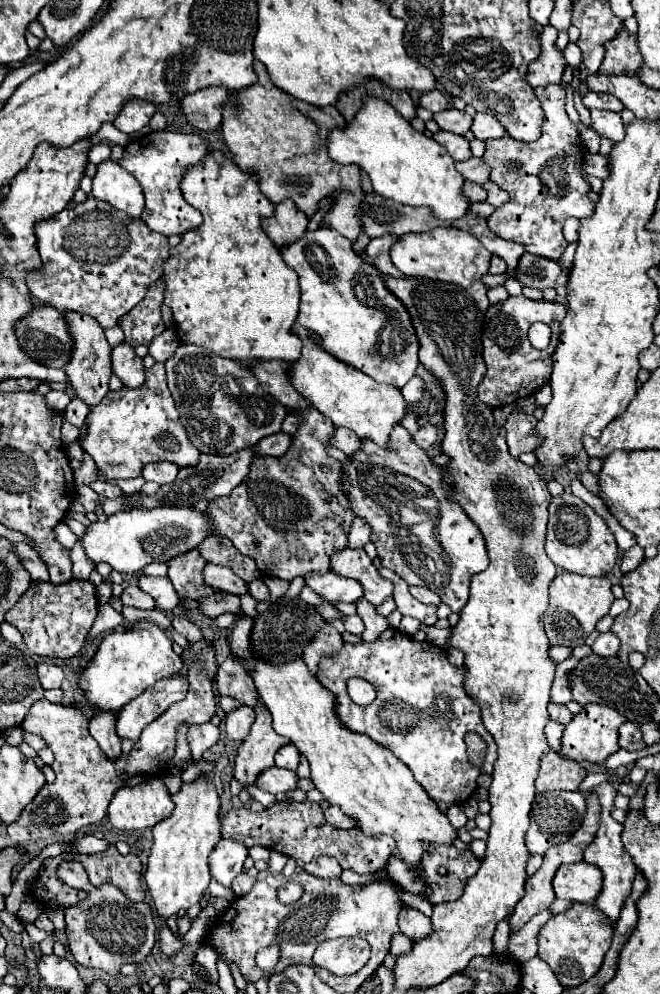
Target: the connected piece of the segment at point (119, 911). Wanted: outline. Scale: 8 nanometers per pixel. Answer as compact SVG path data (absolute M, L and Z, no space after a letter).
M113 884L89 888L81 904L65 910L65 936L67 948L73 958L83 966L101 968L115 976L125 962L143 962L155 944L155 916L147 902L131 902Z

